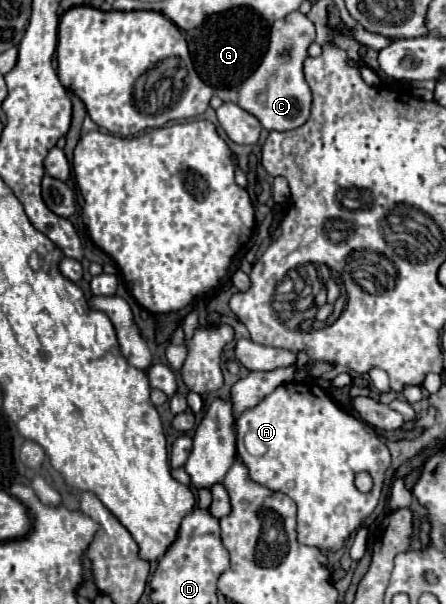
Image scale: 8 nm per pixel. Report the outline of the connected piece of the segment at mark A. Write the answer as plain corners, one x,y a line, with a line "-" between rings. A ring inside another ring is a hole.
287,382
275,388
261,404
241,414
237,420
237,452
249,468
251,480
271,490
283,492
297,502
297,534
299,542
321,550
339,550
345,540
361,526
375,510
383,486
385,470
391,464
387,446
377,438
375,430
335,406
335,402
313,382
-
367,472
373,478
373,488
361,492
355,486
355,476

